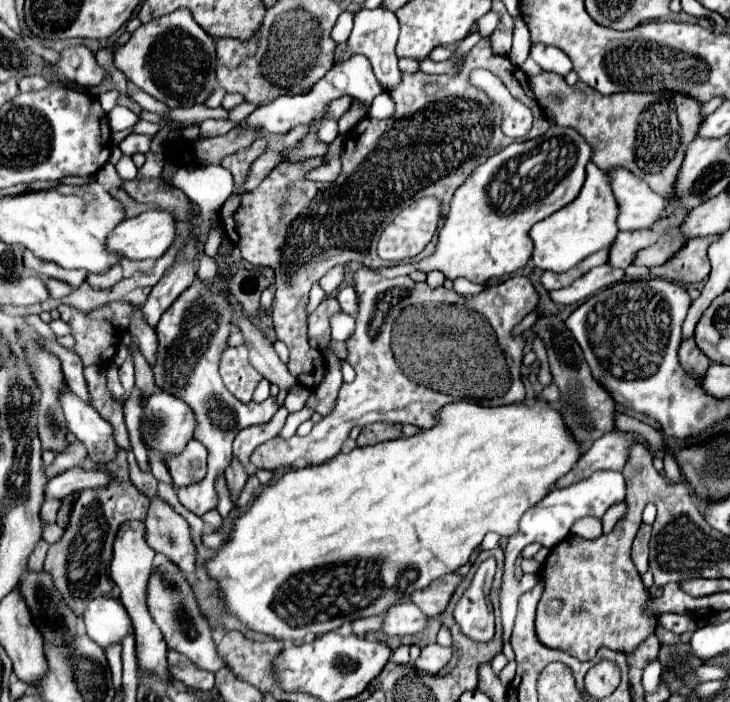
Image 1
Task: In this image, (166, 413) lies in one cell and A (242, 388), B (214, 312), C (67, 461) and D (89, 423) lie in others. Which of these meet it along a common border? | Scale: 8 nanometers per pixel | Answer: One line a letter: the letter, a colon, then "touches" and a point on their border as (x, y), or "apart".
A: apart
B: touches (185, 403)
C: apart
D: apart

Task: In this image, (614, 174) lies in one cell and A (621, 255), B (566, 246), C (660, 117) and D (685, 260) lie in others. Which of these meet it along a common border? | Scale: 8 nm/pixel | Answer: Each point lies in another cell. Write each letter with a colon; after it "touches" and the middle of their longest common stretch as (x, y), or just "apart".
A: touches (636, 229)
B: touches (614, 200)
C: touches (639, 177)
D: apart

